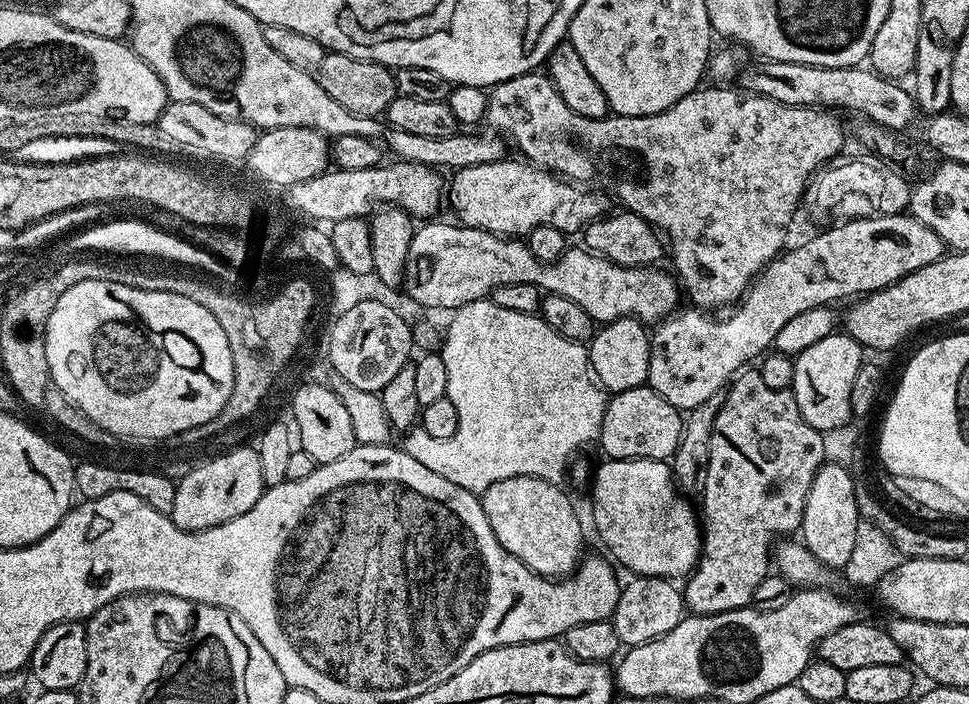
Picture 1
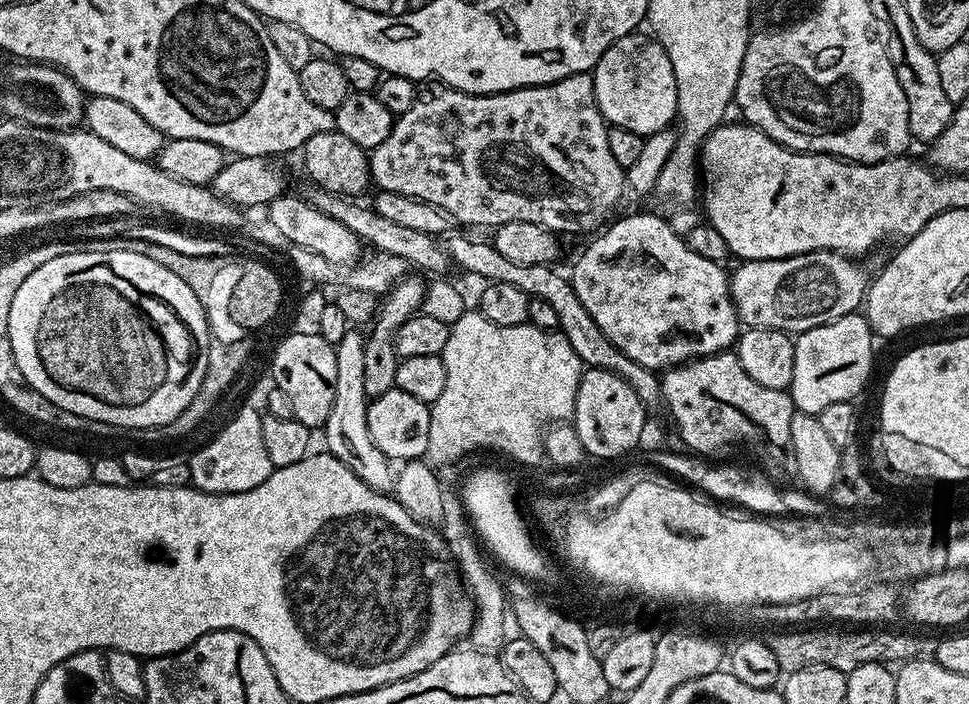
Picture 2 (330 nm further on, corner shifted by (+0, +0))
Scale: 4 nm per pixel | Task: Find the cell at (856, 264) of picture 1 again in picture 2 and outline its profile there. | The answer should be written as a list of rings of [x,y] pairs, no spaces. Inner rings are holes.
[[[636,212],[633,216],[624,216],[621,220],[615,220],[613,219],[599,233],[601,236],[577,258],[576,265],[573,266],[572,272],[570,271],[574,294],[578,294],[578,302],[582,302],[582,306],[586,306],[586,314],[590,314],[590,318],[594,318],[594,322],[598,322],[598,330],[602,330],[602,334],[606,334],[606,338],[610,338],[610,342],[614,342],[614,346],[618,346],[618,350],[622,350],[622,354],[626,354],[634,362],[653,370],[667,370],[673,366],[686,364],[690,360],[696,360],[700,356],[709,356],[715,352],[731,349],[742,331],[742,325],[732,301],[729,273],[727,271],[724,273],[722,270],[724,268],[719,263],[696,254],[687,244],[685,237],[676,233],[663,215],[655,216],[652,212]]]

